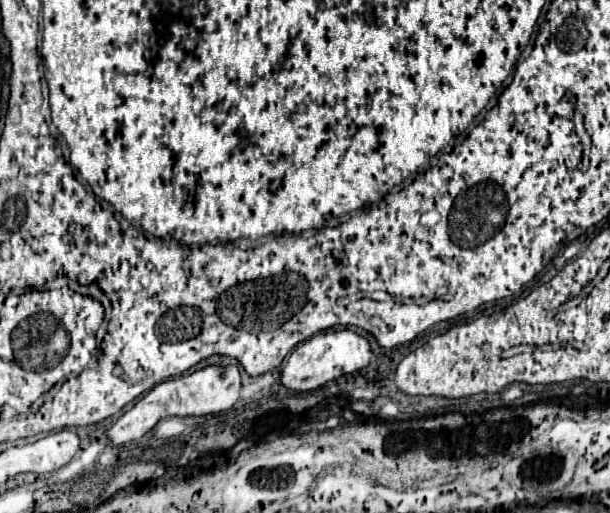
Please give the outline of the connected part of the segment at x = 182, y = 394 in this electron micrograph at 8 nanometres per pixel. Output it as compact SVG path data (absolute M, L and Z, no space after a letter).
M205 366L189 376L165 380L151 388L131 410L127 410L113 426L107 436L113 444L125 444L145 436L159 420L169 416L205 416L221 410L232 409L240 398L241 374L237 366Z

